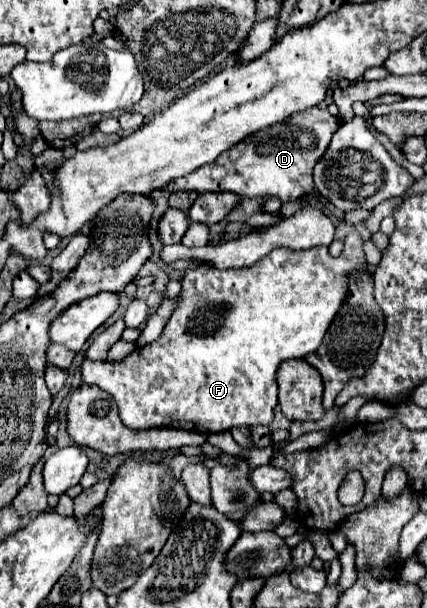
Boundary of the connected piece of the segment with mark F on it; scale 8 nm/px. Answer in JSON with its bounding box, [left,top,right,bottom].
[82,228,368,432]

